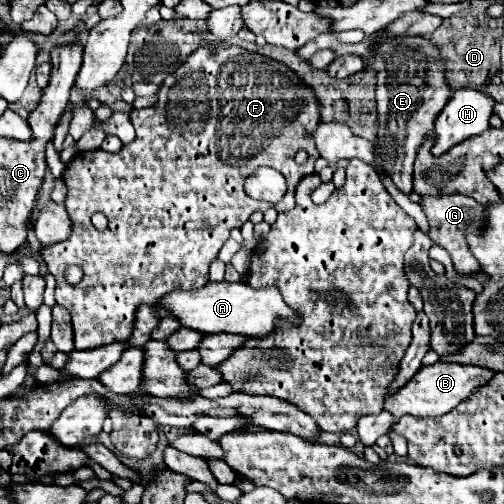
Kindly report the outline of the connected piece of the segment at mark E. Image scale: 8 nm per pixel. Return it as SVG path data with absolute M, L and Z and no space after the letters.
M332 33L318 35L314 41L306 43L296 51L300 59L310 59L318 49L334 49L336 57L360 55L376 71L376 99L378 99L378 141L376 155L378 163L390 171L394 185L404 193L412 193L412 169L416 153L424 139L434 129L434 119L448 103L452 91L444 81L444 63L440 61L440 51L426 37L404 37L404 39L382 39L370 51L370 37L362 43L342 43Z

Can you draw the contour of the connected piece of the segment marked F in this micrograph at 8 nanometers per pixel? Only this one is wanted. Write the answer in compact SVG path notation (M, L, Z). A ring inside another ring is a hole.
M208 45L208 47L200 47L196 49L184 65L178 67L176 73L168 75L160 87L160 93L158 93L158 101L148 107L148 109L134 109L130 111L130 119L132 119L132 125L136 129L136 139L128 145L124 145L118 153L106 153L106 151L84 151L84 153L78 153L64 169L64 183L68 187L68 197L66 197L66 211L70 215L70 221L72 221L72 235L62 241L62 243L56 243L52 247L46 247L42 249L42 257L44 261L48 263L48 269L50 273L56 277L56 303L66 307L72 315L72 325L74 325L74 345L76 349L86 349L86 347L100 347L100 345L108 345L112 341L126 341L130 335L132 335L132 327L134 327L134 315L136 315L136 309L140 303L154 303L154 299L162 299L162 295L168 295L170 291L176 291L176 289L182 289L182 291L190 291L190 289L198 289L198 287L204 287L206 281L208 281L208 265L216 259L220 247L224 245L224 241L230 237L230 229L232 227L242 227L250 215L254 211L266 211L272 207L272 203L266 203L266 201L256 201L252 197L248 197L244 193L244 179L248 177L248 173L252 173L254 169L262 167L262 165L268 165L268 167L276 167L276 171L280 171L286 181L288 181L288 193L284 195L282 201L274 203L274 209L278 213L286 213L290 209L296 207L296 201L294 201L294 191L296 191L296 185L302 177L306 175L312 175L314 173L314 163L318 159L318 151L314 151L314 141L310 139L310 131L314 131L314 127L318 127L320 123L320 115L296 115L300 105L306 103L306 105L314 105L316 103L316 97L314 97L314 91L310 87L306 87L302 81L296 81L292 83L288 79L288 69L282 67L280 63L274 63L266 57L260 57L256 53L250 53L242 47L214 47L214 45ZM216 49L224 49L224 53L228 53L230 57L238 57L240 61L252 61L252 63L246 63L246 65L240 65L236 59L228 59L224 61L224 53L216 51ZM256 63L266 63L272 67L272 71L268 71L264 65L256 65ZM298 151L306 151L310 155L310 161L298 165L294 163L296 159L296 153ZM92 213L104 213L108 217L108 227L106 231L96 231L90 223L90 215ZM70 265L80 265L82 271L84 271L84 279L78 283L78 285L70 285L66 283L64 279L64 271L66 267Z

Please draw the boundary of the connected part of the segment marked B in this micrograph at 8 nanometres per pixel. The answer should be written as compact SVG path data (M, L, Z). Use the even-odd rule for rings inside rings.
M438 361L434 365L420 367L418 375L414 375L414 379L410 379L410 383L406 383L406 387L400 387L394 395L386 397L384 409L392 413L394 421L398 421L404 415L414 415L414 417L440 417L440 415L452 411L474 389L482 387L482 383L488 383L488 379L492 379L492 375L494 375L494 371L486 371L482 367Z

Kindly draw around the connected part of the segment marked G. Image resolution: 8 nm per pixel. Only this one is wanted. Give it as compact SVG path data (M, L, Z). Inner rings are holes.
M442 195L442 197L424 197L420 201L422 211L428 219L430 225L430 239L444 247L454 263L454 269L458 273L476 273L478 271L478 261L474 259L474 255L470 255L470 249L466 247L466 235L468 233L480 233L484 227L484 205L480 205L478 201L466 197L466 195Z

